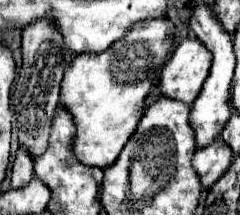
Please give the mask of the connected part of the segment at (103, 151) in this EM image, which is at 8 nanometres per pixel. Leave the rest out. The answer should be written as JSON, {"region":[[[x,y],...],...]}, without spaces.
{"region":[[[169,18],[143,20],[143,24],[129,28],[127,36],[111,44],[111,48],[105,52],[79,54],[69,64],[63,76],[61,104],[67,108],[67,112],[71,112],[71,118],[75,120],[73,152],[79,162],[107,168],[117,160],[119,152],[141,120],[143,102],[151,92],[159,68],[169,56],[173,36],[175,28]]]}

